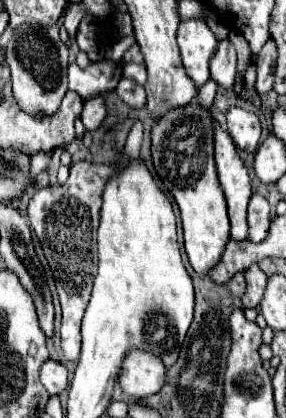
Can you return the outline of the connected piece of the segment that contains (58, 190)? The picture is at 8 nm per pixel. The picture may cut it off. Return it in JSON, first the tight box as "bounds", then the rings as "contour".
{"bounds":[29,161,113,361],"contour":[[[77,161],[69,169],[67,183],[39,189],[29,201],[29,225],[41,241],[61,301],[61,349],[67,361],[77,361],[81,355],[79,329],[97,275],[97,225],[109,173],[113,173],[113,165],[93,165],[87,161]]]}

